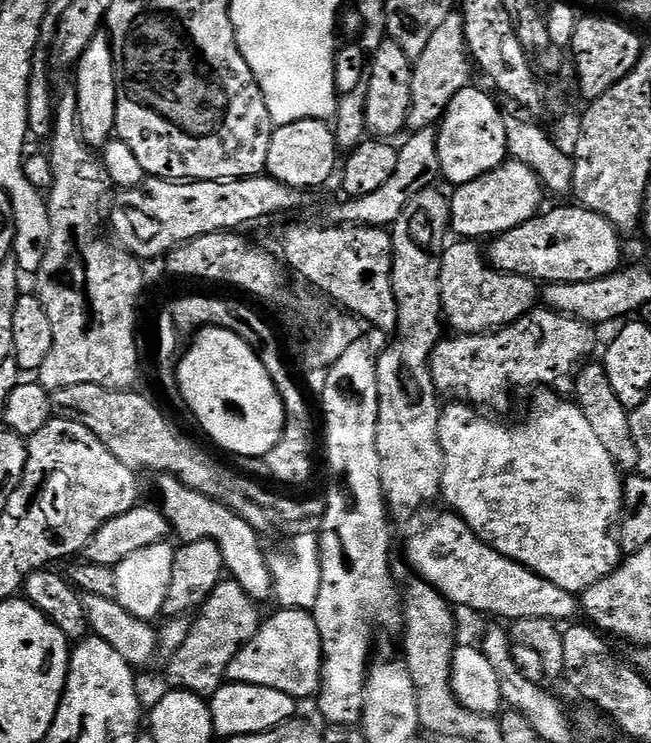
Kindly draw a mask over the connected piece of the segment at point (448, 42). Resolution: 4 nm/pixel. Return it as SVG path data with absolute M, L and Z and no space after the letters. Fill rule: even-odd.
M455 11L450 14L450 18L446 18L446 22L442 22L442 26L438 26L438 31L430 38L426 50L422 50L420 57L413 63L407 131L414 133L436 128L444 119L454 94L469 85L470 70L472 71L472 60L465 42L464 18L459 11Z

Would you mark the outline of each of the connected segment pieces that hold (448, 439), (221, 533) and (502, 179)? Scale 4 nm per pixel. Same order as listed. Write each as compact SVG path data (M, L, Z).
M537 391L535 393L537 396L533 398L532 405L528 408L528 417L525 418L524 424L512 429L508 429L504 424L499 424L496 420L487 420L486 417L479 416L476 413L479 411L467 402L445 403L440 413L440 425L438 426L438 438L444 455L444 473L440 483L440 496L452 507L449 509L455 515L461 516L472 527L474 535L494 550L498 550L506 558L518 562L523 568L528 568L532 572L538 573L542 578L554 582L554 586L562 586L562 590L573 594L583 594L587 588L609 576L622 563L617 529L619 529L625 513L624 480L620 469L610 458L610 454L606 454L606 450L602 447L602 441L594 435L594 429L590 427L590 422L586 422L586 414L582 414L580 405L571 399L568 399L569 401L563 400L556 392L559 391Z
M162 474L157 480L162 502L160 508L167 518L169 527L177 534L181 543L190 541L213 540L222 550L223 562L231 579L236 580L242 590L258 604L271 595L272 575L269 572L267 555L260 546L259 533L227 504L221 503L200 491L191 490L180 480Z
M509 159L507 162L499 164L493 172L482 174L482 178L474 178L474 182L459 185L453 192L456 193L451 193L450 196L451 231L455 235L457 232L457 237L477 242L483 241L483 236L495 238L504 232L522 226L527 220L533 220L541 211L540 203L546 198L544 185L540 183L534 170L515 159Z

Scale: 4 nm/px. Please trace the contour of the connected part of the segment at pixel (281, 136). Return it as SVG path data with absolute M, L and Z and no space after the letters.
M308 118L302 122L281 124L270 138L270 151L266 153L266 172L291 188L320 188L331 178L335 168L337 171L336 155L336 134L329 121Z

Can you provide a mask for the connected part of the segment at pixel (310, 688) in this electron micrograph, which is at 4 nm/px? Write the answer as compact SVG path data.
M285 608L276 610L269 620L267 617L254 638L238 650L228 667L227 679L233 684L270 686L270 690L282 690L282 694L290 694L296 701L304 702L307 696L315 697L319 693L323 665L324 651L315 615L302 608Z

